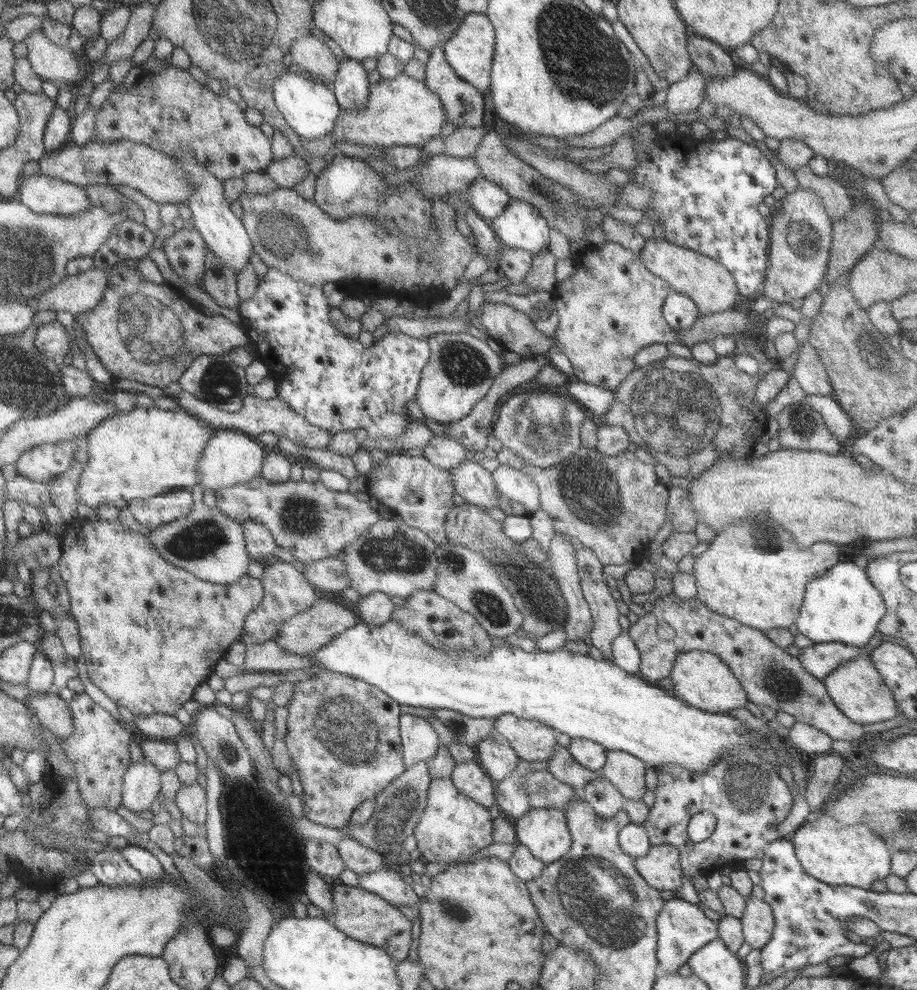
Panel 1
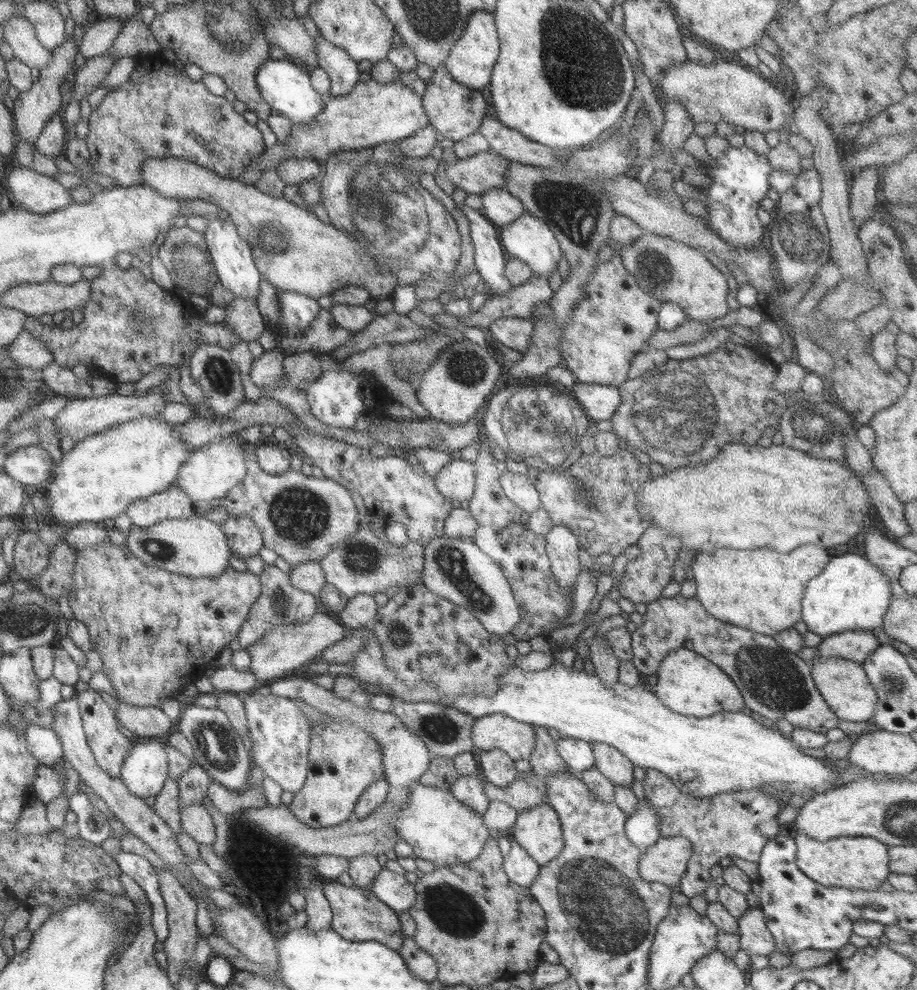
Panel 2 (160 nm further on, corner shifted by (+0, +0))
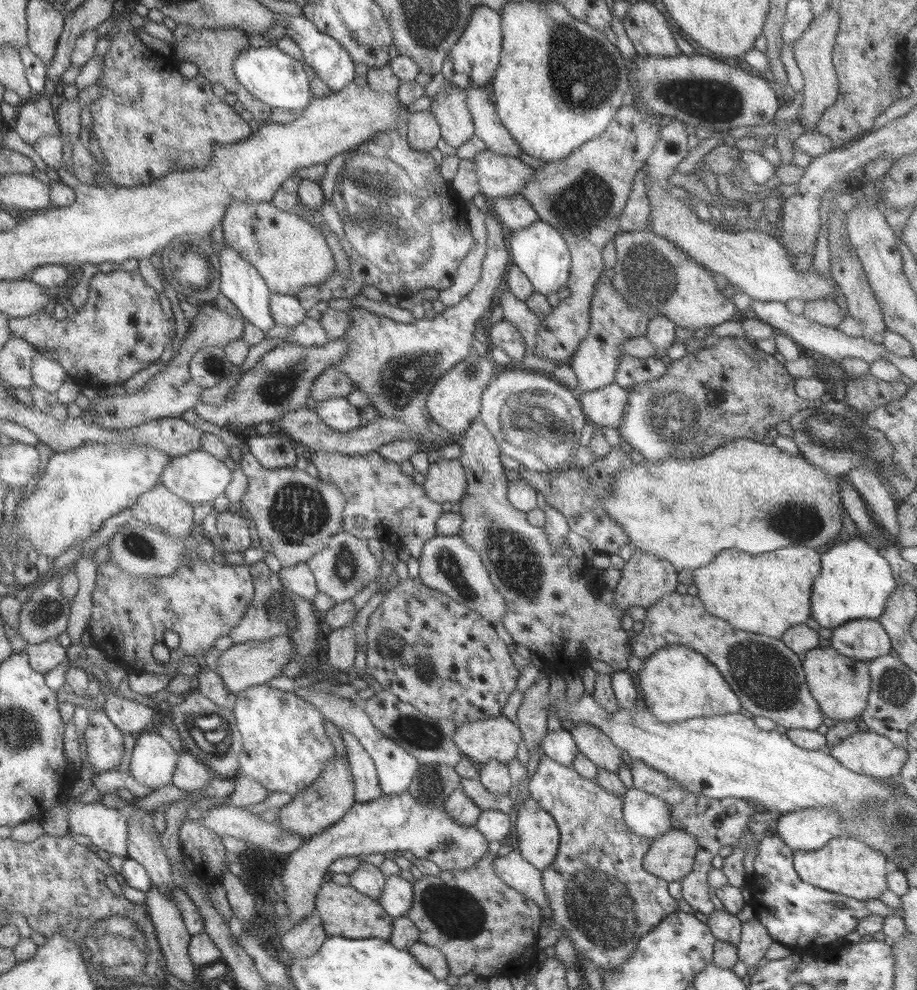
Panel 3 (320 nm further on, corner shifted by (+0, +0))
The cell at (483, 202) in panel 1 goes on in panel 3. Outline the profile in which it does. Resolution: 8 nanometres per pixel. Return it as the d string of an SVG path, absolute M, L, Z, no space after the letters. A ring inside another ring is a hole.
M521 194L492 199L490 211L512 231L518 231L540 220L534 207Z

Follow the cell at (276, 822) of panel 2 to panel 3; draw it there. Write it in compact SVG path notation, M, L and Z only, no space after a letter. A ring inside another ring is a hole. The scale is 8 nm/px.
M228 804L212 807L204 811L199 822L221 838L222 836L234 836L234 838L239 838L243 842L250 842L251 844L265 847L269 846L271 851L280 855L290 855L294 850L298 850L302 841L306 840L306 838L301 838L297 834L289 834L289 832L286 834L281 825L277 824L277 820L272 824L267 823L262 818L262 815L254 815L254 813L250 813L245 808L234 807Z

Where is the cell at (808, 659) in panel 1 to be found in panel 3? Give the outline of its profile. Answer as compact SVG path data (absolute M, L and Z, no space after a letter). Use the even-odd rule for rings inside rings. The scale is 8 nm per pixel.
M860 619L832 629L830 648L848 658L871 661L890 655L892 644L878 620Z

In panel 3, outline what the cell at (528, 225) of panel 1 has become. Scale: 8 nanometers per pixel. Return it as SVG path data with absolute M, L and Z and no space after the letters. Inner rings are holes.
M542 221L508 236L512 262L530 279L536 292L547 296L567 286L572 268L571 254L562 234L550 224Z

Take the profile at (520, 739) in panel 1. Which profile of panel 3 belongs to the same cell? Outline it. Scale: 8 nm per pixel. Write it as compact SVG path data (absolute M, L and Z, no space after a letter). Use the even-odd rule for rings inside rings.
M502 714L499 718L473 721L456 727L452 740L477 765L489 760L508 764L516 758L516 749L521 740L521 732L516 724Z

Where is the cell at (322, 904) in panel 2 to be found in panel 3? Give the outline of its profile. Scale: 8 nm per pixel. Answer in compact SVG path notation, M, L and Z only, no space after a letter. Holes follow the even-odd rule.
M317 911L303 918L294 928L281 936L281 944L289 956L312 956L327 939L322 919Z

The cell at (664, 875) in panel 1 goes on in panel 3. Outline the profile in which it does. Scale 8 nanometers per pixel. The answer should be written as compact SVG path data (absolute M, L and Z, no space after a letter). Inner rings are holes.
M671 828L651 840L643 867L666 882L680 881L690 874L698 851L697 838L680 829Z

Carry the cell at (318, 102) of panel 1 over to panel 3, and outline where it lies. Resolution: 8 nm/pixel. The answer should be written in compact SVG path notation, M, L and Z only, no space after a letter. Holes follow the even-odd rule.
M273 43L259 48L248 47L239 52L235 56L233 72L246 91L273 110L280 108L300 114L304 108L308 108L314 96L302 64L302 60L292 58L292 55L284 53Z

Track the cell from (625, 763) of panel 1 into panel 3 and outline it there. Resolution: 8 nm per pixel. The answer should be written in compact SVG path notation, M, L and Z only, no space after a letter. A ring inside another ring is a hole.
M578 724L570 729L570 734L573 736L578 750L599 769L617 774L620 765L624 763L621 750L600 728L592 724Z

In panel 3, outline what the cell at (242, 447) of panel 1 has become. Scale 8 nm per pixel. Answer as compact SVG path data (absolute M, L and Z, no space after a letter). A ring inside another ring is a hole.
M200 448L182 456L171 457L167 466L164 467L163 474L160 475L159 483L193 507L204 507L204 502L210 502L224 492L230 480L232 480L230 468Z

